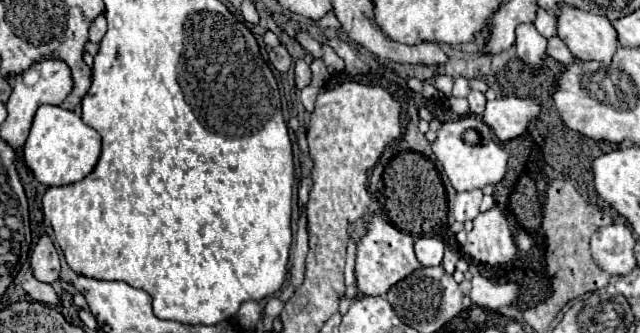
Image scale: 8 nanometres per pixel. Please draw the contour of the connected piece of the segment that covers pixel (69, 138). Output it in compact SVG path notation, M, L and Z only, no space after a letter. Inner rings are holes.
M41 106L33 118L29 138L23 146L23 160L33 176L45 186L65 186L83 180L97 164L101 136L87 126L75 112L61 106Z

